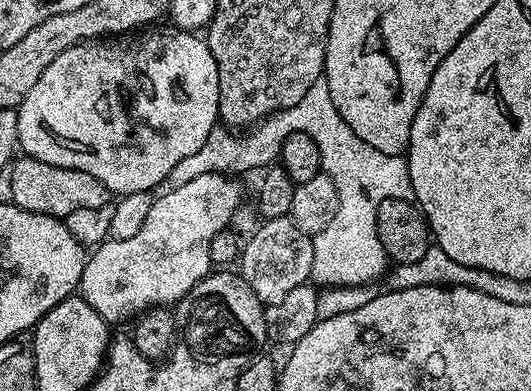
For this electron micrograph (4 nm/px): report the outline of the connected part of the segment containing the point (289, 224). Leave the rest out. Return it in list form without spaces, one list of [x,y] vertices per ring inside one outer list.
[[[289,217],[264,221],[253,237],[244,241],[239,261],[239,275],[255,290],[264,305],[281,303],[291,290],[306,283],[313,275],[313,236],[299,230]]]

